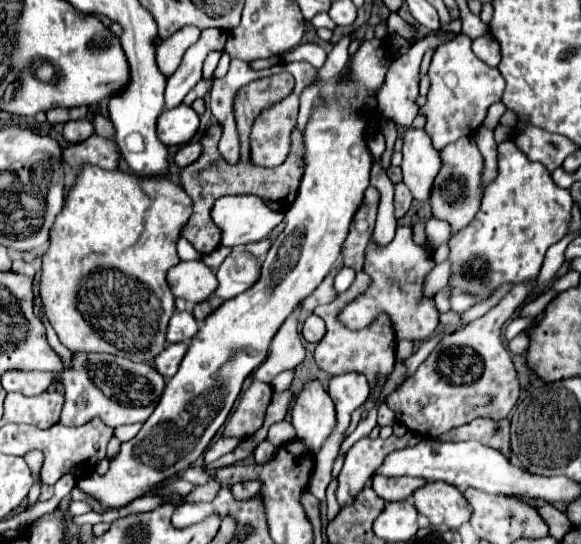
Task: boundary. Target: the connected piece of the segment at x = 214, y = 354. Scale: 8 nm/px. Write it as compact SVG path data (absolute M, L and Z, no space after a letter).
M377 37L369 41L361 41L359 49L349 57L349 71L335 81L331 99L323 99L321 103L315 103L303 131L305 171L301 177L301 185L293 205L285 213L285 229L273 241L267 253L267 259L263 261L261 279L245 293L225 301L219 309L213 311L213 315L205 319L203 327L193 337L189 351L179 365L177 375L167 381L157 409L151 413L151 417L143 423L141 431L131 441L121 443L119 453L113 459L109 459L109 469L103 475L93 471L87 477L79 477L77 487L85 495L99 501L103 509L119 509L129 505L131 501L151 493L153 489L169 481L181 469L191 467L201 457L201 453L207 449L213 435L225 423L241 391L245 377L265 361L267 347L273 335L279 331L281 323L297 309L297 305L307 295L311 295L319 287L319 283L327 277L331 267L335 265L341 253L341 247L347 239L353 217L363 203L365 189L369 187L371 151L367 147L367 139L369 139L367 127L369 127L369 117L377 111L377 93L385 83L389 65L391 65L391 57L385 41Z

